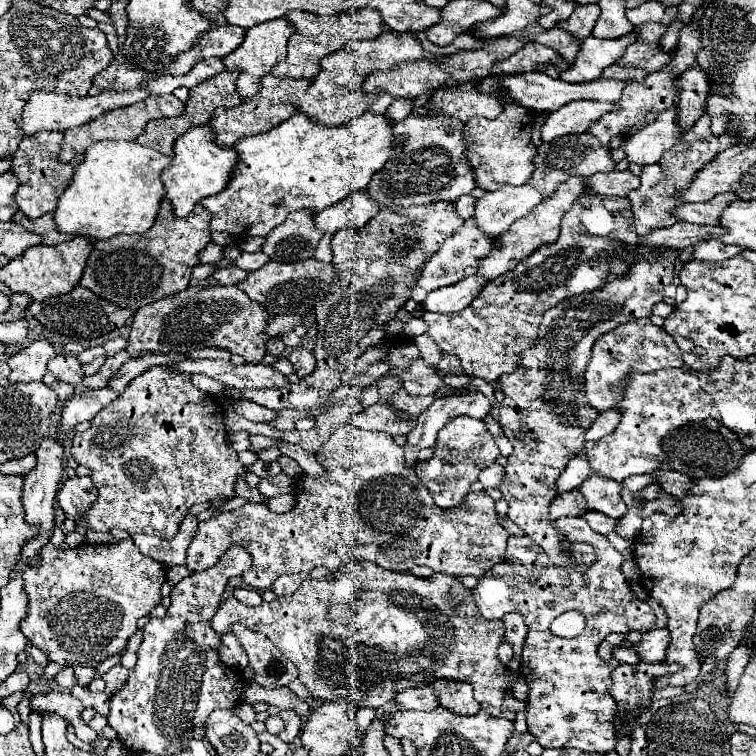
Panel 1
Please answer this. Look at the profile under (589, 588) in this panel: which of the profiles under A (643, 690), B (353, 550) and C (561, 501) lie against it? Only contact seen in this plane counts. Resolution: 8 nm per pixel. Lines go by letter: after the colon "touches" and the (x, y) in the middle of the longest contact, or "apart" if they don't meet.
A: touches (609, 691)
B: touches (501, 561)
C: touches (567, 515)

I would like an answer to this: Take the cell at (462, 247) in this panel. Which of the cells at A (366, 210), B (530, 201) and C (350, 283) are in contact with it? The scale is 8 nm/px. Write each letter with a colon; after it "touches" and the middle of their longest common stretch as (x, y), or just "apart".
A: apart
B: touches (480, 230)
C: touches (434, 255)

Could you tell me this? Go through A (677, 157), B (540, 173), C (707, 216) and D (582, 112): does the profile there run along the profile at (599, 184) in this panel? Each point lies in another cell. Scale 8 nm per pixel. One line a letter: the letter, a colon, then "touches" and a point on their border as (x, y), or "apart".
A: touches (636, 186)
B: touches (598, 172)
C: apart
D: apart

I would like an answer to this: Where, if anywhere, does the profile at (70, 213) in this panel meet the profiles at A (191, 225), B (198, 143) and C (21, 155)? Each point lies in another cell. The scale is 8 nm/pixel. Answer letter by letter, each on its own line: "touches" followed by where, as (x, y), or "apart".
A: touches (134, 233)
B: touches (161, 179)
C: touches (65, 189)

